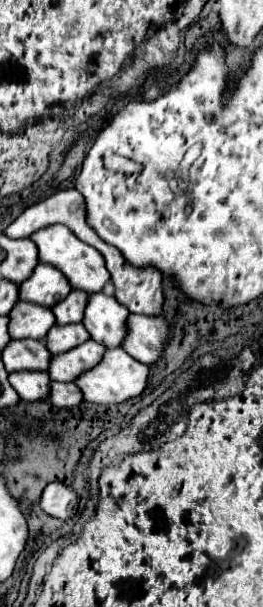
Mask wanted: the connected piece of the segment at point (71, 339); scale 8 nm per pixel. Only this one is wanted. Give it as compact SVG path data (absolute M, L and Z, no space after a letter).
M55 325L55 329L51 329L51 333L47 333L45 345L51 349L51 353L59 355L59 353L67 353L71 349L75 349L77 345L89 341L91 335L87 333L87 329L83 329L83 325Z

